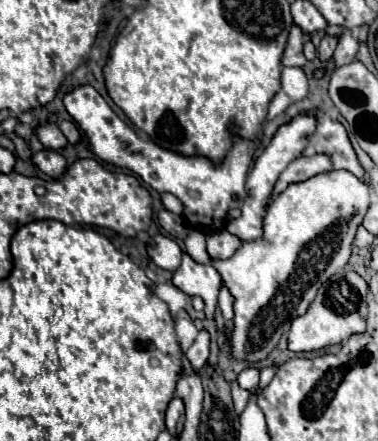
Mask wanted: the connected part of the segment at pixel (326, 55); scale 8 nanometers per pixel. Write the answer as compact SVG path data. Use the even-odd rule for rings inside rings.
M325 34L325 36L321 38L321 44L319 44L319 56L321 56L321 60L329 60L329 58L331 58L331 54L333 54L333 50L335 50L335 46L337 46L337 40L339 40L339 38L329 36L329 34Z

